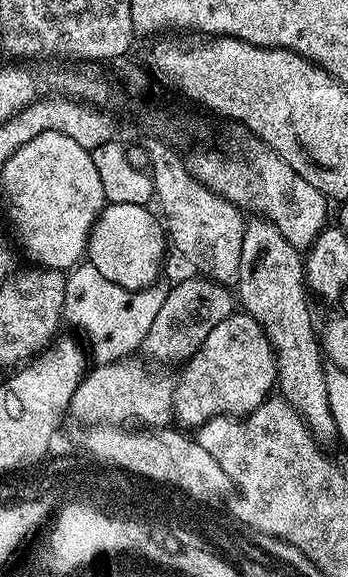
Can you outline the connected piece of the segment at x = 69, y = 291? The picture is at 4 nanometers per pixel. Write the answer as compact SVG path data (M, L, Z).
M84 261L67 272L64 281L64 314L63 322L77 327L84 334L83 342L90 352L93 364L117 362L135 356L140 351L146 333L150 333L150 325L154 325L154 317L158 317L158 309L162 309L162 301L166 301L169 284L157 281L144 291L127 291L122 285L114 285L114 281L106 281L102 273L95 271L91 263Z

